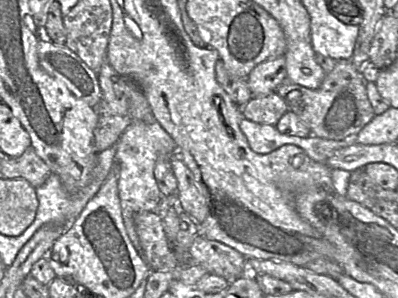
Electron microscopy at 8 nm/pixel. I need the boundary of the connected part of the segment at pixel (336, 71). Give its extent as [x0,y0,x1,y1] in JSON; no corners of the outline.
[276,60,375,140]

